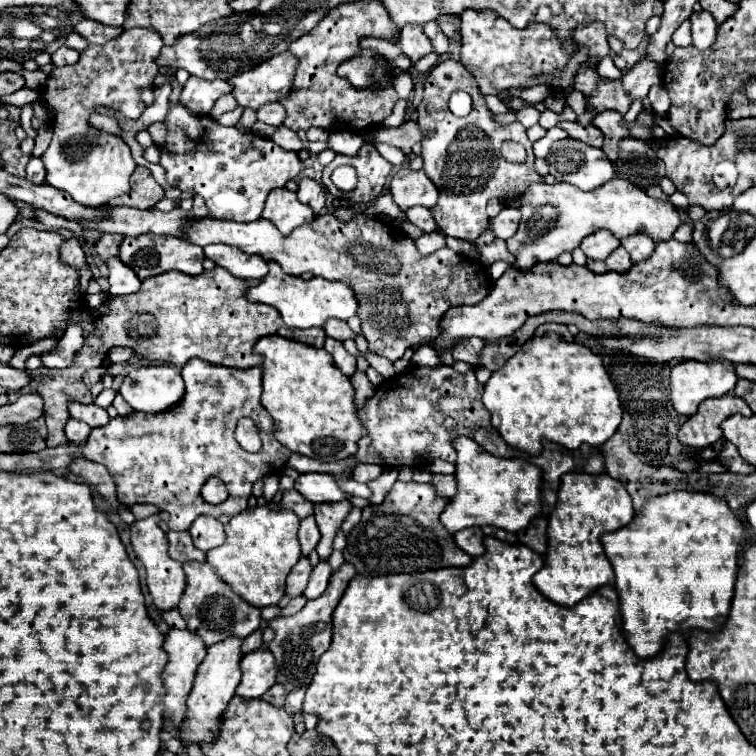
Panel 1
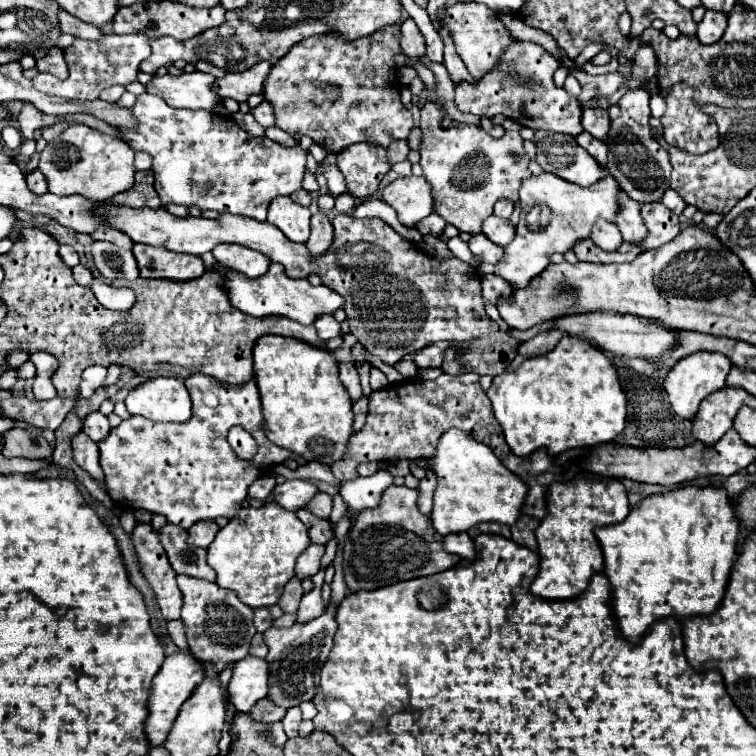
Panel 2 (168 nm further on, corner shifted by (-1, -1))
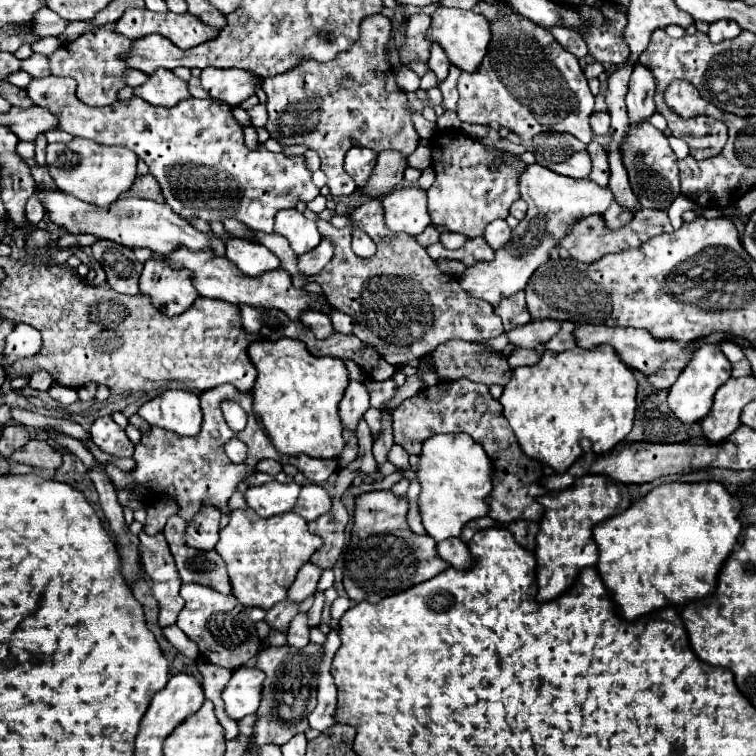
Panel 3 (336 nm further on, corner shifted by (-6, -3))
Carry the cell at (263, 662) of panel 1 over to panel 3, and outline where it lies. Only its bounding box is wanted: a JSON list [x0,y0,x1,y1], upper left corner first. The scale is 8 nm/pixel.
[223,667,265,721]

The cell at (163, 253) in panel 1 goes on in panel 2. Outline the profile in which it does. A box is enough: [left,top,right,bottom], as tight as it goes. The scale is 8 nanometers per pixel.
[134,243,206,281]

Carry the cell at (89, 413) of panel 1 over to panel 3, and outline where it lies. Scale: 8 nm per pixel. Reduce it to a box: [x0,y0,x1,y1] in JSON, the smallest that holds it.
[89,417,133,457]

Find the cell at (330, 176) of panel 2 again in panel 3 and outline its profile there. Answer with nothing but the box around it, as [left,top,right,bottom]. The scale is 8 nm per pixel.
[263,15,419,197]

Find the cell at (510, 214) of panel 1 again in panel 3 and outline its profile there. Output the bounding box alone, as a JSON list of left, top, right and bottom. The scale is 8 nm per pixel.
[483,219,511,249]

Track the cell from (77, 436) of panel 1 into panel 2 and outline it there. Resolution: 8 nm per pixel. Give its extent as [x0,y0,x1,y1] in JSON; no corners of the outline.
[72,431,106,491]

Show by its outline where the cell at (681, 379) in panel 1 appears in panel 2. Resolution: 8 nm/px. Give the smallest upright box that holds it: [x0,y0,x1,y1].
[664,351,732,419]

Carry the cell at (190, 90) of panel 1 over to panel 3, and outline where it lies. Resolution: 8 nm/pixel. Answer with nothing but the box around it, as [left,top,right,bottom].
[135,69,191,107]

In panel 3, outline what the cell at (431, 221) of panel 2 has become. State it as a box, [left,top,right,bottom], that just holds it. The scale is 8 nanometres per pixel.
[417,225,441,247]

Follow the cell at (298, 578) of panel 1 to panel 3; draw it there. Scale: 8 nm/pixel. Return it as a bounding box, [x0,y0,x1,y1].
[265,599,299,631]

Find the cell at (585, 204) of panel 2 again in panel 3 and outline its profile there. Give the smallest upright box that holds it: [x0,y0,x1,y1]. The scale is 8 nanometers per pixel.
[461,163,613,305]

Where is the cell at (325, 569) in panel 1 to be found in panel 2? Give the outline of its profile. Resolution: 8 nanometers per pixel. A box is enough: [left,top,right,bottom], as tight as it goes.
[296,589,322,623]

